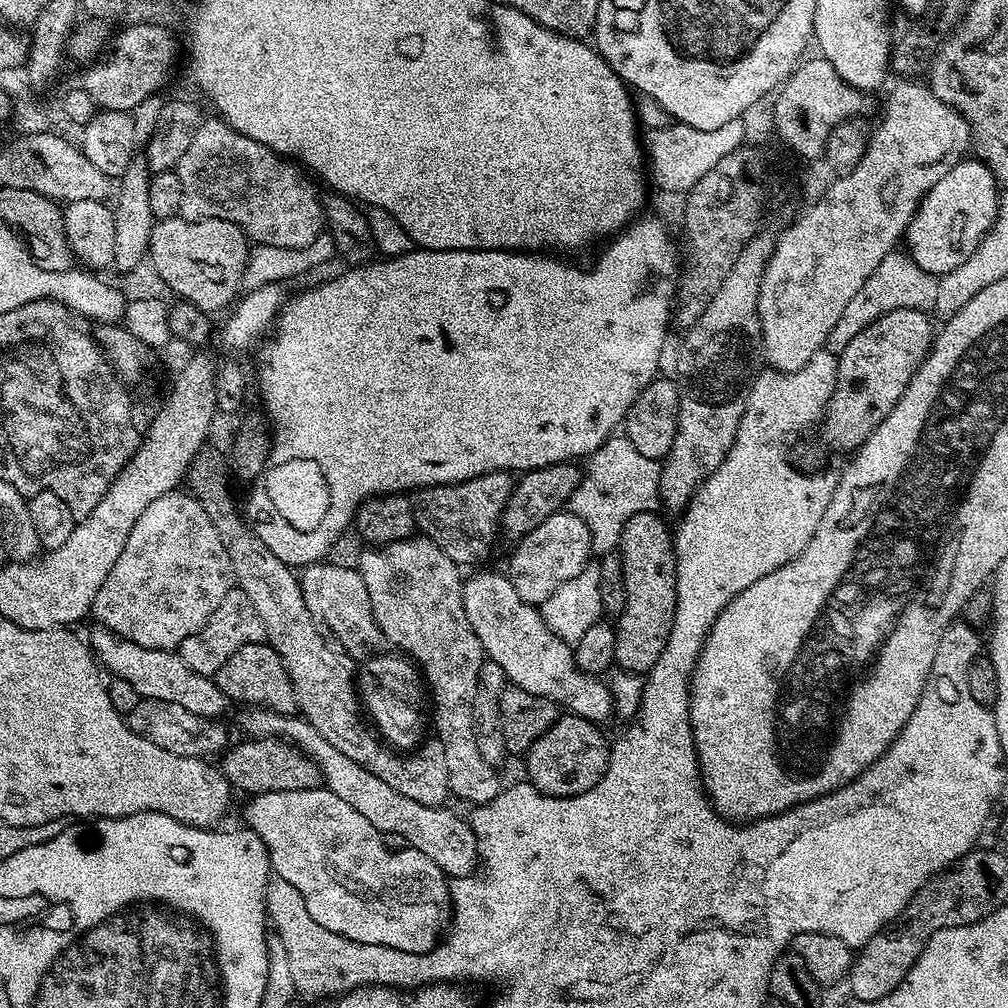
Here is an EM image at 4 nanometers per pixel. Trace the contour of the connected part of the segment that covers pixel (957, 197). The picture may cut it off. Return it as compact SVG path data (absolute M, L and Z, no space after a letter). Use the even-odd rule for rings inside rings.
M979 158L961 159L959 164L949 170L943 178L938 181L930 191L924 196L924 201L920 203L916 216L909 224L906 233L906 244L908 240L907 251L915 264L922 266L930 275L937 278L945 276L950 270L962 266L966 258L973 252L978 243L978 237L981 235L982 227L980 224L987 225L990 217L995 213L998 207L998 192L995 192L998 181L992 175L991 169Z

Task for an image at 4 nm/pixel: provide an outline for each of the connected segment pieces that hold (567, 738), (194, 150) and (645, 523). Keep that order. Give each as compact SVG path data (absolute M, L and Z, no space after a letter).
M553 726L542 733L523 757L528 767L527 783L542 796L577 796L594 787L602 771L601 761L596 761L595 746L584 744L583 730L560 727Z
M222 118L216 120L201 119L200 125L196 128L196 133L192 135L192 141L184 148L182 158L177 162L174 169L176 183L178 185L178 208L186 220L225 220L231 224L236 224L245 237L253 245L265 244L266 246L282 246L283 248L306 248L311 249L312 243L320 236L320 228L322 229L322 212L319 207L316 208L308 201L308 196L304 193L300 186L300 180L296 177L296 172L291 168L289 161L281 156L279 152L272 148L267 148L262 142L258 142L254 138L242 134L238 130L232 128L232 125L227 124Z
M651 511L638 512L631 516L623 525L624 533L620 536L620 570L623 576L622 589L624 592L624 609L614 620L616 629L616 654L615 663L636 672L639 668L651 669L660 655L661 641L665 639L672 623L672 614L675 611L676 602L676 553L671 547L651 548L660 540L660 524L652 517Z

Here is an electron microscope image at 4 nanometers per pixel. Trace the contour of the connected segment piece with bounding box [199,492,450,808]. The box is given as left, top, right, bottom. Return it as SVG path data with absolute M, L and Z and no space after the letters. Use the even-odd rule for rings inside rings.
M204 492L204 497L199 501L204 505L205 514L210 518L214 530L220 536L223 555L226 560L226 555L228 555L228 560L232 563L231 579L232 576L236 579L237 586L241 588L237 589L250 605L255 619L256 616L260 619L260 624L264 627L265 634L268 635L266 643L276 652L283 675L285 672L289 682L292 683L292 696L296 699L297 706L300 707L299 715L307 720L310 726L314 726L314 730L318 730L318 734L322 734L322 738L326 738L326 742L330 742L330 746L334 746L334 750L338 750L338 754L344 754L346 758L350 758L350 762L365 768L374 778L386 782L386 786L390 786L390 790L394 790L427 808L441 807L447 801L444 799L449 799L450 796L448 765L445 757L441 753L440 757L432 748L424 747L411 754L401 754L389 747L364 720L365 725L360 721L362 708L358 703L357 685L354 683L353 673L350 674L344 669L343 662L336 657L337 649L331 644L332 649L324 641L325 633L321 631L317 621L313 620L309 614L308 607L304 604L304 596L300 593L300 581L295 575L290 576L289 565L283 564L269 550L268 545L262 543L259 536L246 523L245 517L238 511L236 504L230 508L228 508L228 504L224 504L224 496L220 496L220 492Z

